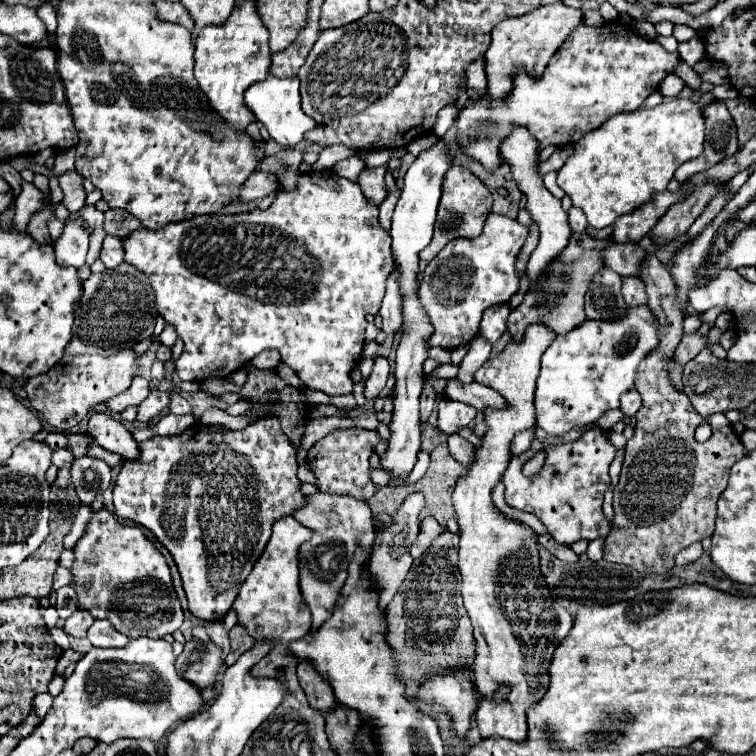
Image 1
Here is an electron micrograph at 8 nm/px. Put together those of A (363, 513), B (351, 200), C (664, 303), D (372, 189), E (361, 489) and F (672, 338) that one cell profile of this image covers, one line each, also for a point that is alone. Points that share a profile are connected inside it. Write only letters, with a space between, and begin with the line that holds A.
A
B
C F
D
E

